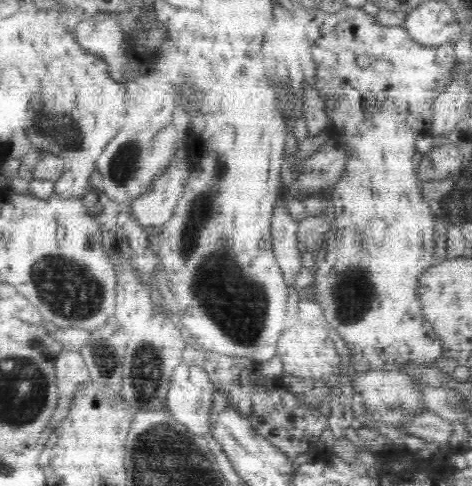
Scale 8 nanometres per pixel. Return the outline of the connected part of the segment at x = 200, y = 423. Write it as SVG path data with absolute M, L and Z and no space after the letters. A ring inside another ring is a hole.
M181 364L175 370L168 393L168 411L177 422L183 424L187 430L195 435L199 441L207 436L213 437L211 429L211 408L213 408L213 397L217 390L214 388L212 376L206 365L200 367L186 366Z

